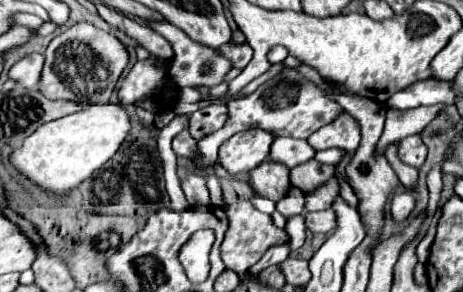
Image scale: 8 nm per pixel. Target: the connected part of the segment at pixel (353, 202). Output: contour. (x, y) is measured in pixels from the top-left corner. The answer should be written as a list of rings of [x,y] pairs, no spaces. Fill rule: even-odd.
[[[337,170],[337,174],[335,174],[341,182],[343,182],[343,188],[341,188],[341,198],[351,206],[351,208],[357,208],[357,198],[355,198],[355,194],[353,194],[353,190],[351,190],[351,186],[347,186],[345,184],[345,180],[343,180],[343,176],[339,174],[339,170]]]

